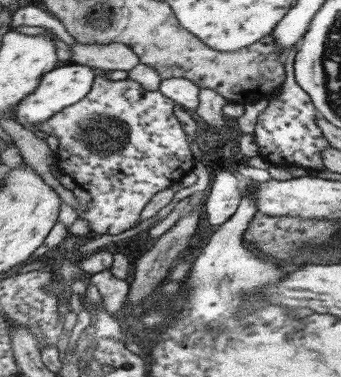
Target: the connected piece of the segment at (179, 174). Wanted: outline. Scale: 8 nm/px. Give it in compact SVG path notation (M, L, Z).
M98 71L92 92L83 101L60 110L46 123L40 124L42 135L53 135L58 139L56 152L57 168L81 186L90 196L86 211L80 218L88 221L93 236L121 234L139 224L139 214L161 190L179 183L179 180L195 168L189 138L177 116L173 114L176 102L160 90L145 90L139 82L131 79L109 80Z

